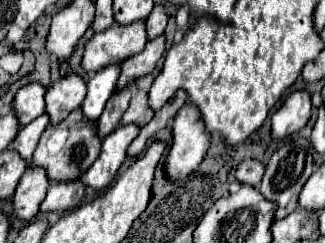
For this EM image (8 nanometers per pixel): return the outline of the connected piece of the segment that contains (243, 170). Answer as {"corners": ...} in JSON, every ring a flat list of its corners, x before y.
{"corners":[[244,160,244,162,240,162,240,166,236,170,236,180,240,184,248,184,254,188,260,186,262,176,264,176,264,166,258,160]]}

